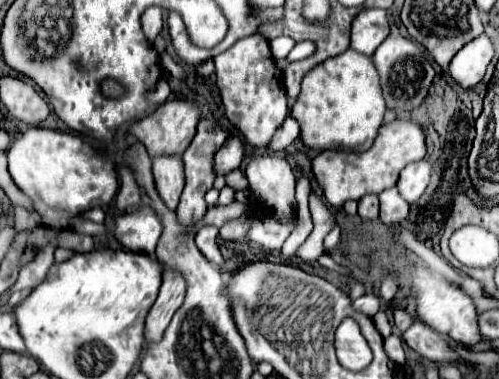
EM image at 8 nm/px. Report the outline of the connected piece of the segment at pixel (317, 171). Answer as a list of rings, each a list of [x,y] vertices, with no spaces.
[[[394,120],[380,128],[374,146],[366,152],[342,152],[326,150],[312,160],[312,174],[318,186],[324,192],[326,202],[332,208],[342,208],[346,200],[360,200],[366,194],[380,194],[386,188],[392,188],[398,180],[400,170],[416,160],[426,156],[424,132],[418,124],[406,120]]]

